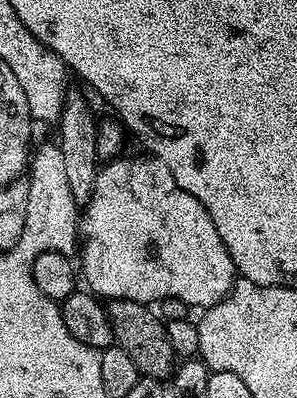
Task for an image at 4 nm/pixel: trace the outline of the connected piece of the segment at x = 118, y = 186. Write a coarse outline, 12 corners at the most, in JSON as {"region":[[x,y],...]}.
{"region":[[159,158],[100,165],[79,219],[103,300],[217,304],[237,271]]}

